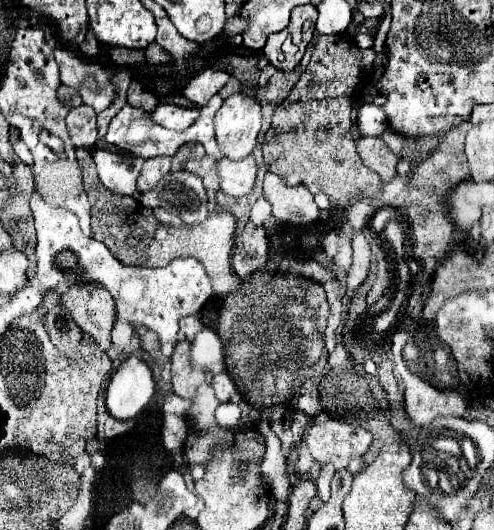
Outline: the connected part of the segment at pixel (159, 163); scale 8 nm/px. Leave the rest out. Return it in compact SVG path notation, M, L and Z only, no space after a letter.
M167 156L145 160L141 176L137 180L137 190L139 192L149 192L151 188L155 188L157 182L169 172L169 168L171 168L171 158L167 158Z

